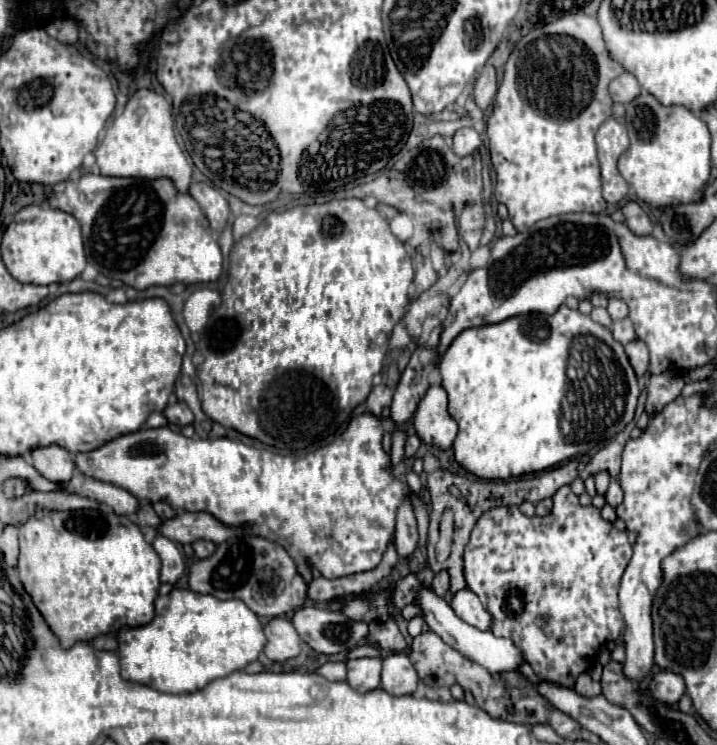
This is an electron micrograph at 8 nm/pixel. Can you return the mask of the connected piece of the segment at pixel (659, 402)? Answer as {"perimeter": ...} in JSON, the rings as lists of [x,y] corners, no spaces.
{"perimeter":[[[675,373],[651,375],[646,386],[646,413],[649,416],[659,413],[667,403],[675,401],[681,395],[683,387],[685,387],[685,381],[681,375],[675,375]]]}

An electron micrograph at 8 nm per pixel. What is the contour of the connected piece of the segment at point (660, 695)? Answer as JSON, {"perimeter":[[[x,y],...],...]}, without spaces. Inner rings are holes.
{"perimeter":[[[659,671],[657,675],[653,675],[649,683],[649,691],[653,699],[659,699],[661,703],[667,703],[667,705],[675,705],[685,693],[685,683],[681,675]]]}

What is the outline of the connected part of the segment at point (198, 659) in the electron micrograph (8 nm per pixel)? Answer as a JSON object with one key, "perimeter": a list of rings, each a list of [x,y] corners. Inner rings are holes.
{"perimeter":[[[173,589],[169,595],[157,597],[155,619],[149,625],[141,625],[135,629],[123,627],[117,639],[123,679],[133,683],[147,683],[147,687],[155,687],[163,693],[193,693],[219,677],[225,677],[233,671],[241,671],[249,663],[259,659],[259,653],[267,643],[261,621],[251,609],[245,607],[243,601],[221,601],[213,595],[193,593],[189,589]]]}

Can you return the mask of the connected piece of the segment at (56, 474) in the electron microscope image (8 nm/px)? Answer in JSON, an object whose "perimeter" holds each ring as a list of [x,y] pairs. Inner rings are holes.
{"perimeter":[[[57,445],[33,449],[31,461],[33,461],[35,469],[51,481],[67,483],[67,481],[71,481],[73,471],[75,471],[75,455]]]}

